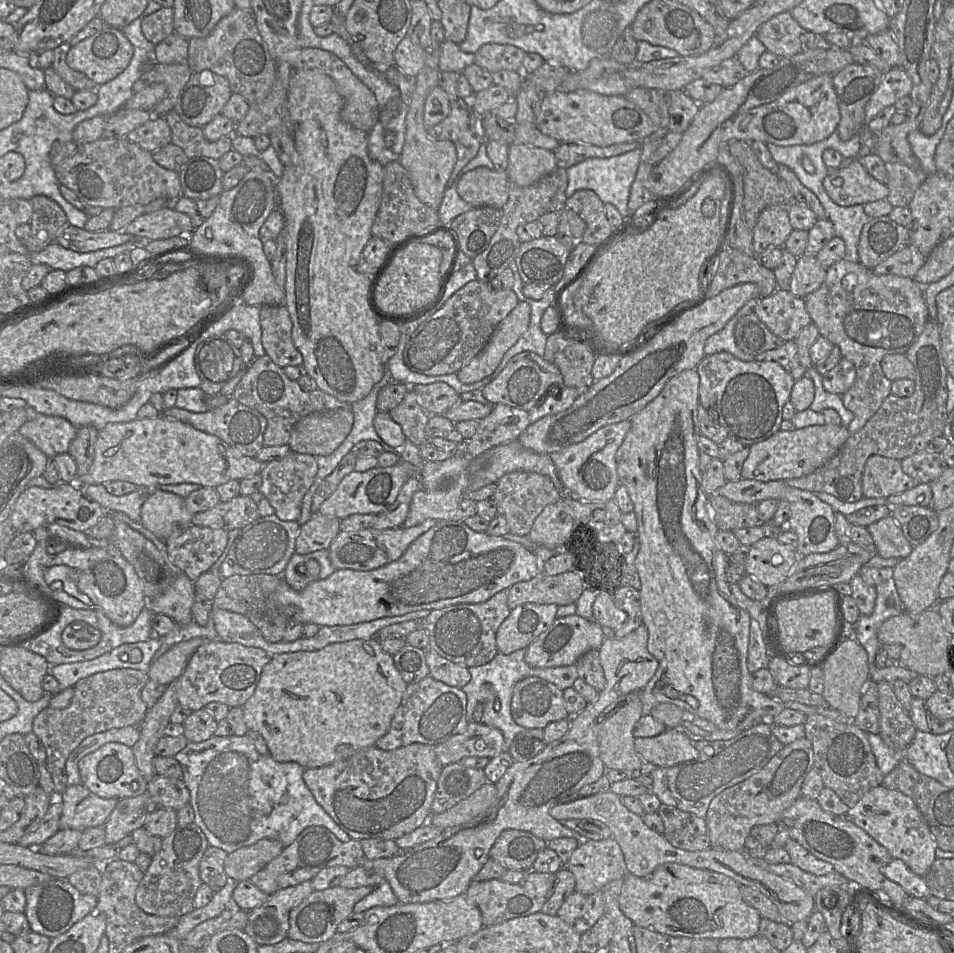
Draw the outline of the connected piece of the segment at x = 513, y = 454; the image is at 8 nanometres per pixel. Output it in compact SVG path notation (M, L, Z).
M515 440L510 443L493 447L471 460L469 465L470 483L467 490L463 493L463 500L470 499L470 495L473 492L488 484L497 483L502 476L514 471L535 472L547 476L561 493L561 496L569 494L565 490L559 478L556 466L548 454L539 454L532 450L526 449L519 443L518 440Z

